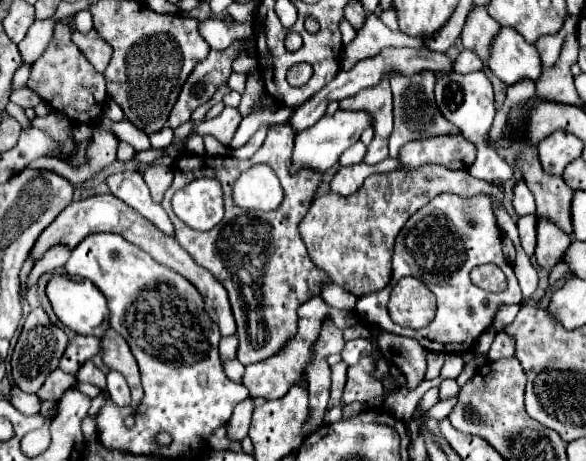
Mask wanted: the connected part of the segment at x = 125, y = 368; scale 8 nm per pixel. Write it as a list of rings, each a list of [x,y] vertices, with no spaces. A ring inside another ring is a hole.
[[[108,329],[104,333],[102,341],[102,361],[110,371],[118,371],[126,377],[130,391],[132,391],[132,407],[136,407],[136,401],[140,401],[140,397],[144,397],[142,385],[140,385],[140,371],[136,365],[134,355],[130,353],[128,343],[114,331]]]

